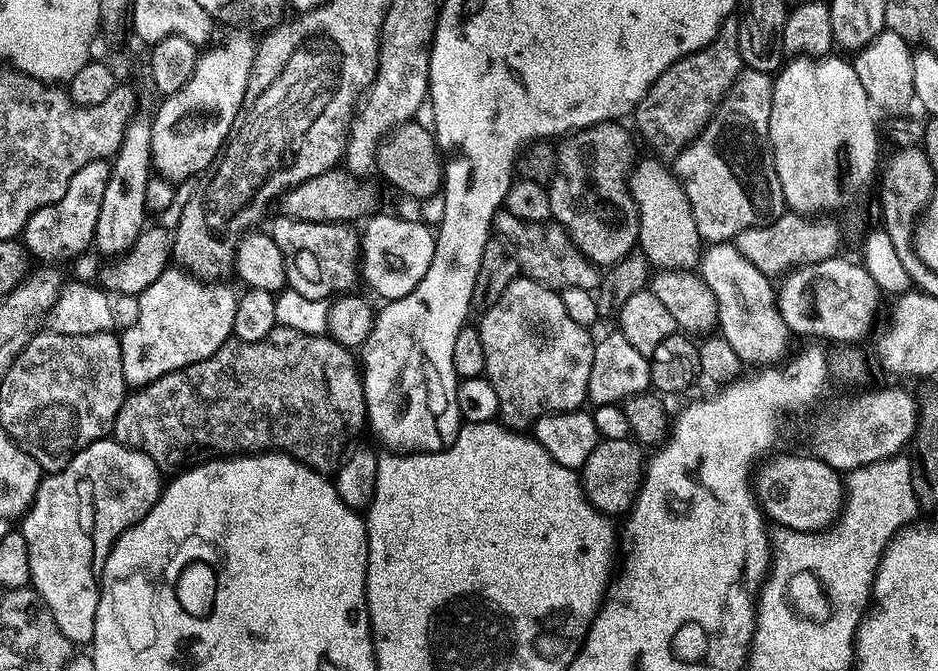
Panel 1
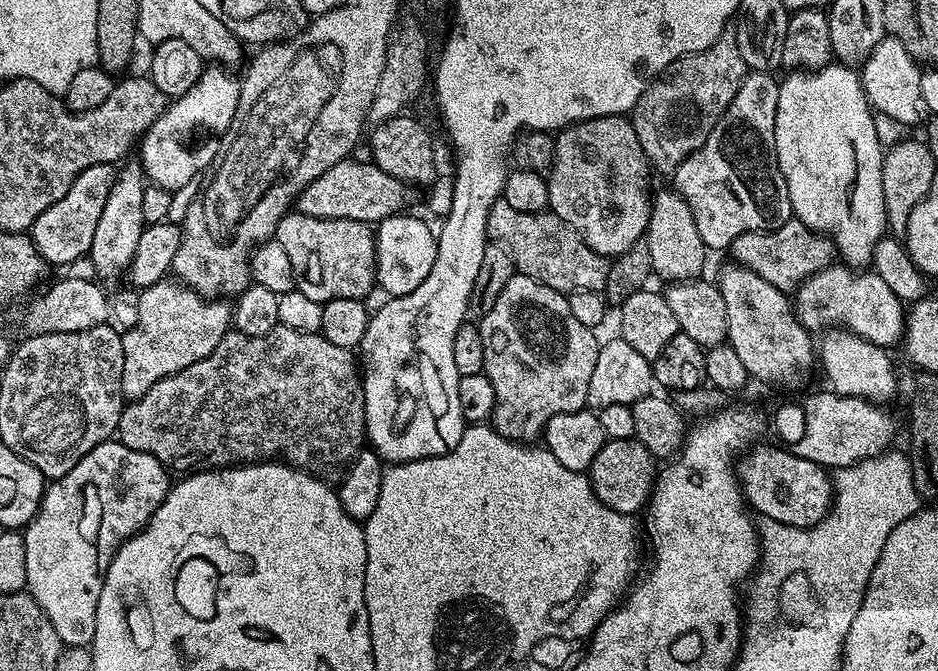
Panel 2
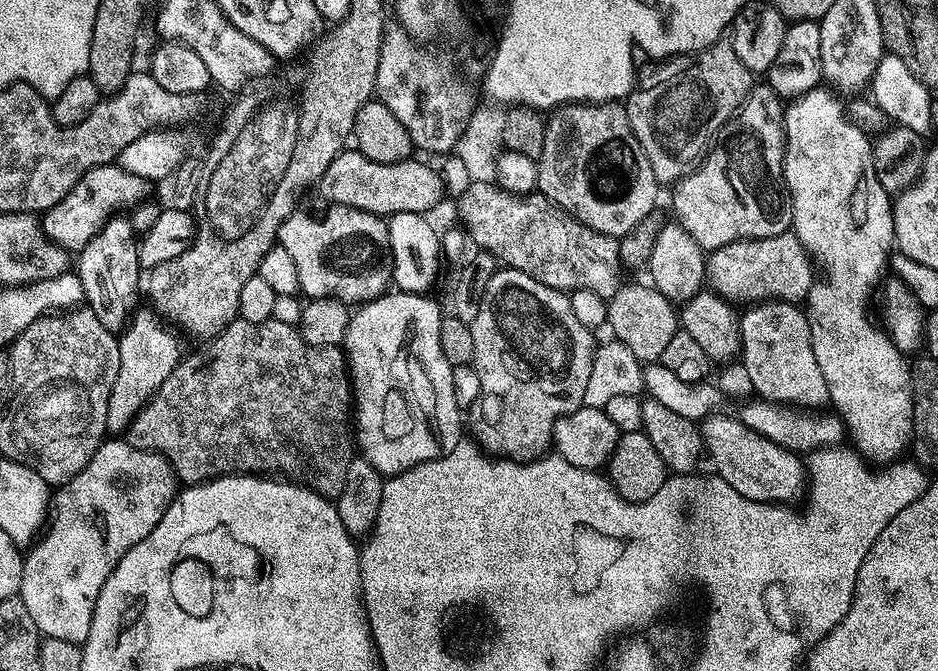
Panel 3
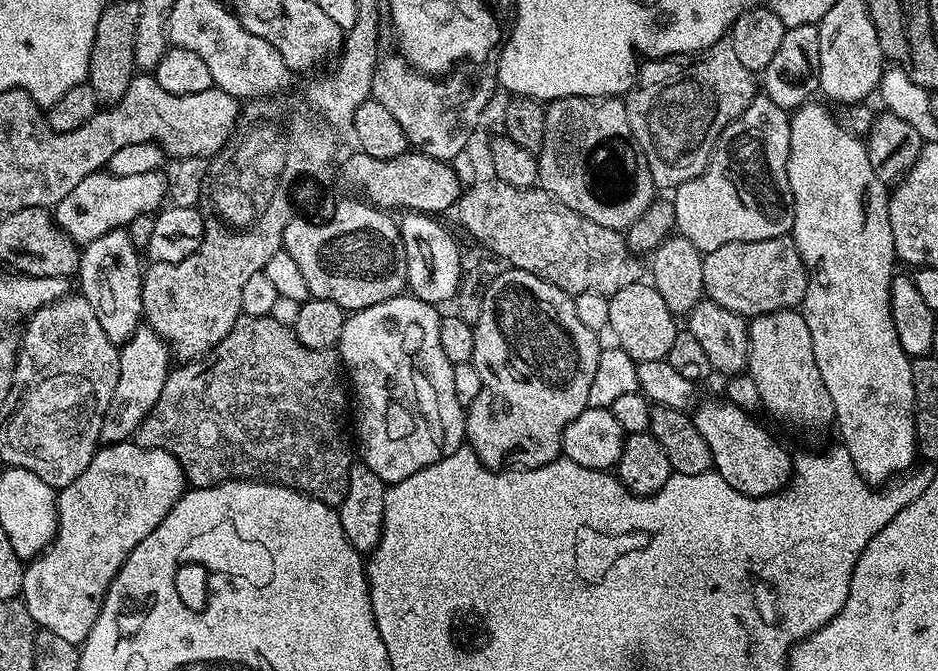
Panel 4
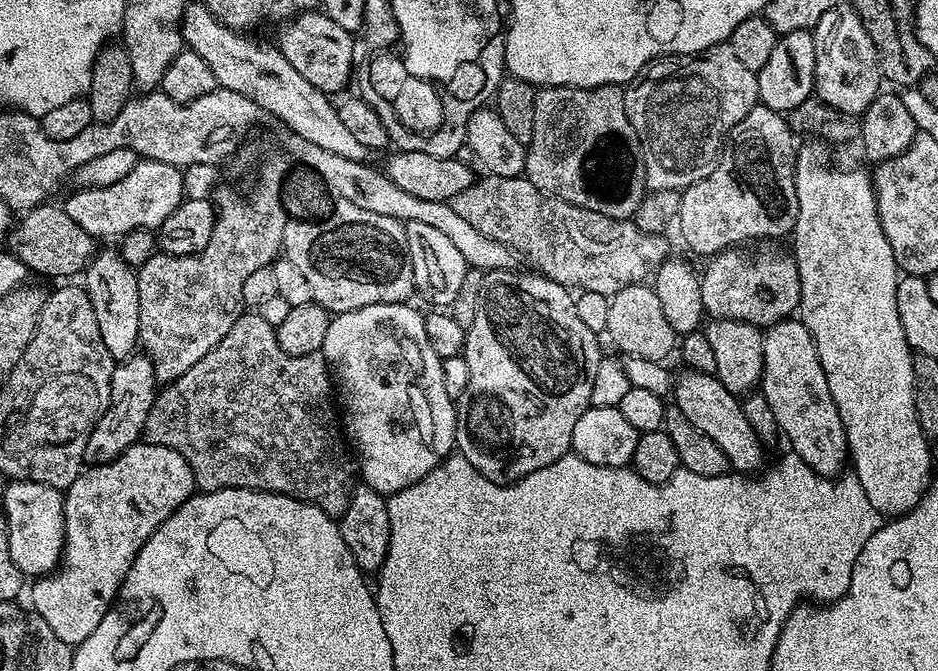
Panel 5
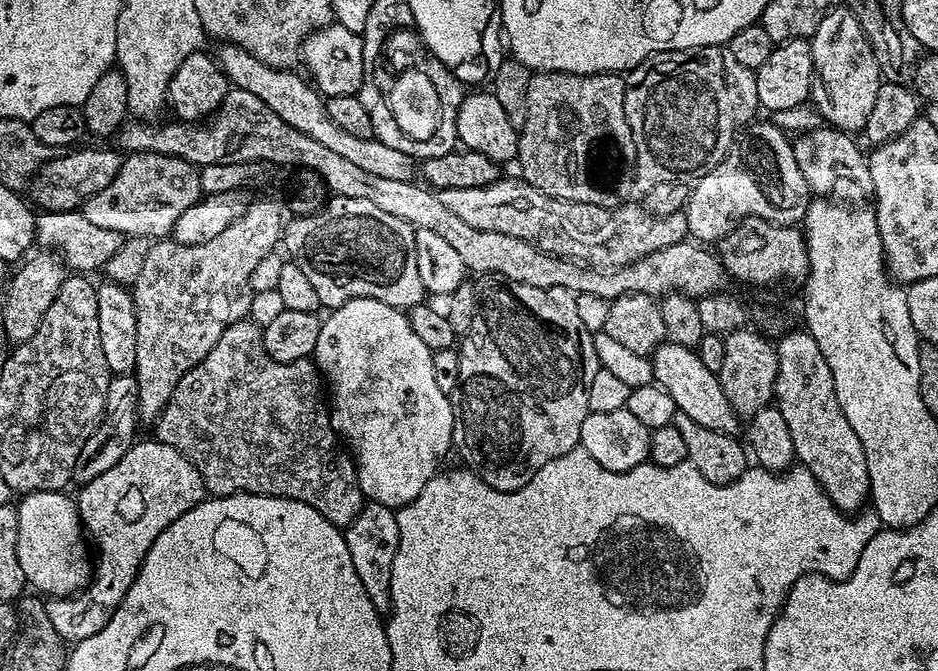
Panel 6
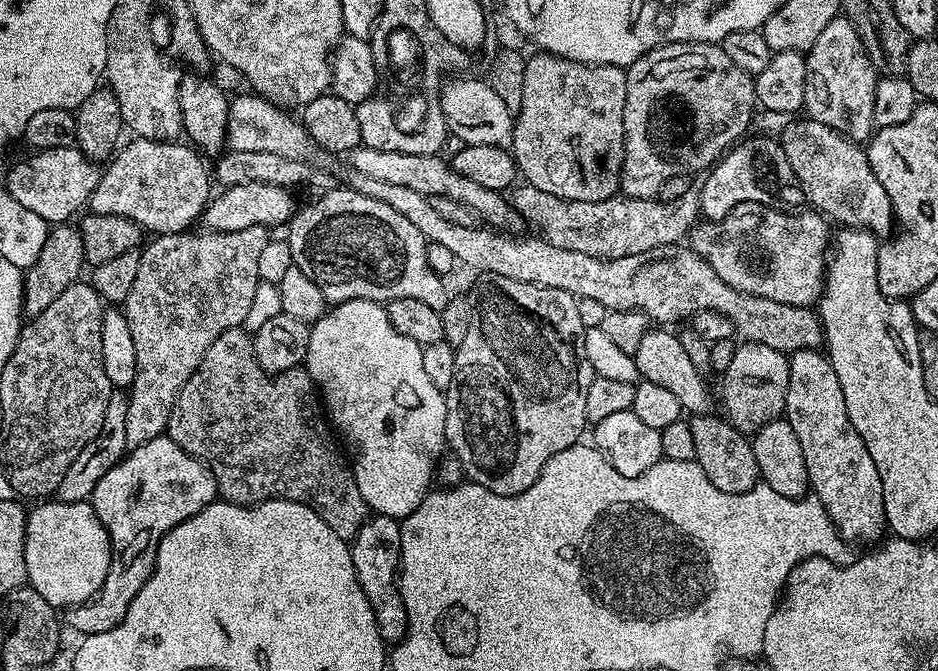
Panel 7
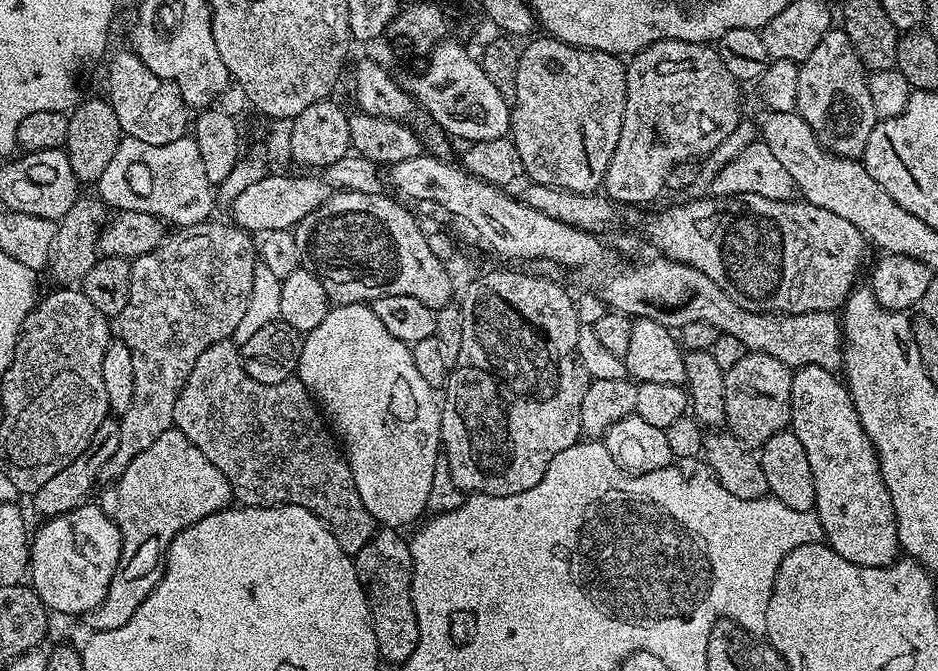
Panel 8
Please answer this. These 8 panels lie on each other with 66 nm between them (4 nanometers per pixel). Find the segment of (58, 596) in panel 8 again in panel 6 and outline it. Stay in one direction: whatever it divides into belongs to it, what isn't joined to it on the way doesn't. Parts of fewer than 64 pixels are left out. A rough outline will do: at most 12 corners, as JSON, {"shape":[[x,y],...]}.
{"shape":[[77,501],[15,505],[18,562],[37,593],[71,596],[94,571]]}

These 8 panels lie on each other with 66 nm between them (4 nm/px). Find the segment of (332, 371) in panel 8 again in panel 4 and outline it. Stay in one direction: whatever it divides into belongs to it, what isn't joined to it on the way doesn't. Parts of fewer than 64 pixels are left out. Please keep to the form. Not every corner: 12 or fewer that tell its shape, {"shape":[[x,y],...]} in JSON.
{"shape":[[401,294],[342,326],[362,463],[385,485],[466,440],[442,316]]}

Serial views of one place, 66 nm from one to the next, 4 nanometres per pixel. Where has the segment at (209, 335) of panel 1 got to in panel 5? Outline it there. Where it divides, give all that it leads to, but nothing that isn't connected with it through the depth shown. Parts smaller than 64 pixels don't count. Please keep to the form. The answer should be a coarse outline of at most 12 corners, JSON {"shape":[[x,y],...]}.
{"shape":[[147,354],[117,363],[112,400],[83,457],[118,458],[143,437],[156,371]]}

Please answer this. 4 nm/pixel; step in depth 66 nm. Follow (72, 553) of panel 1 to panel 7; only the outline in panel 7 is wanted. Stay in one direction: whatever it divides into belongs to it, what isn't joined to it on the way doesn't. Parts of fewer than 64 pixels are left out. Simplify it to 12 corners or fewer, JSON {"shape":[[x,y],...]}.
{"shape":[[166,434],[94,486],[106,582],[67,609],[81,637],[126,618],[156,547],[217,499],[203,460]]}

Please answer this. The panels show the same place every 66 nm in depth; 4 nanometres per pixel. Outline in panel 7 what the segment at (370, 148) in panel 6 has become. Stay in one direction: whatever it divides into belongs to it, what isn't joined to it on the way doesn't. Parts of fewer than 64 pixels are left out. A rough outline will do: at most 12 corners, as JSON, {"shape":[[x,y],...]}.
{"shape":[[352,149],[355,171],[473,208],[497,229],[517,211],[443,155]]}

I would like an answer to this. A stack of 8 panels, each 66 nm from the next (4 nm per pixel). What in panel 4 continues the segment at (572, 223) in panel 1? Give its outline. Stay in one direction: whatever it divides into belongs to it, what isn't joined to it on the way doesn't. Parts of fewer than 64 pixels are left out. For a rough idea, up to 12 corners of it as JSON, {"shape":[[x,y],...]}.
{"shape":[[623,99],[545,107],[539,187],[623,233],[658,192]]}

